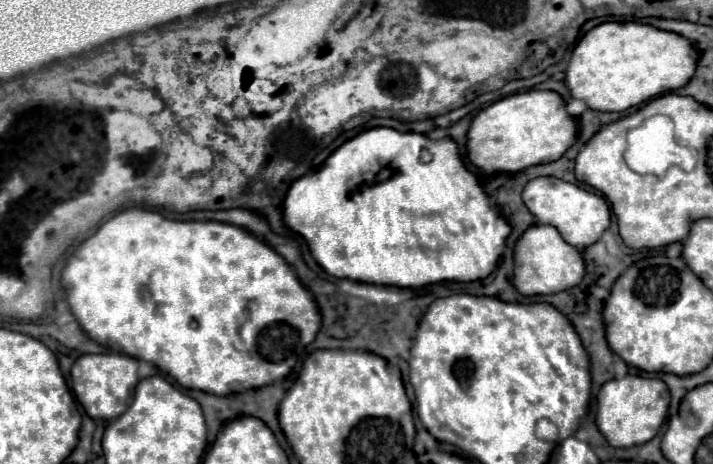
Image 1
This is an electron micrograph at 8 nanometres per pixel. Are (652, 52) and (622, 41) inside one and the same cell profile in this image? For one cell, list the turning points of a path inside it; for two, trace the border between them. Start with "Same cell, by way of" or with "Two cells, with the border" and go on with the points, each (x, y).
Same cell, by way of (638, 47)

